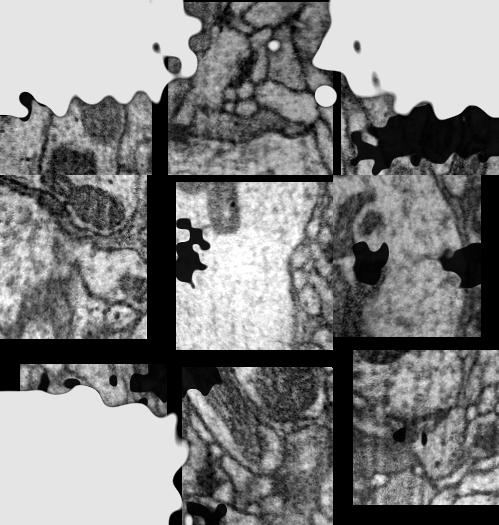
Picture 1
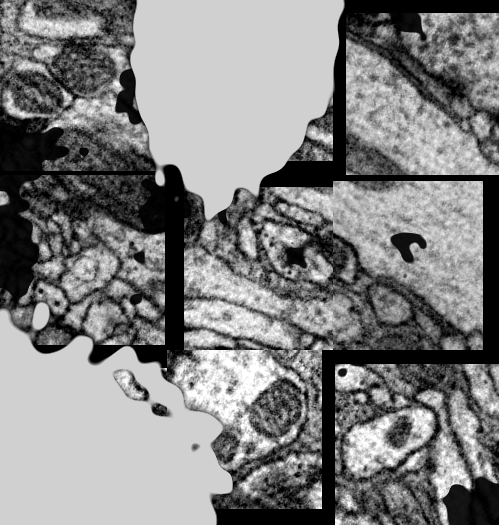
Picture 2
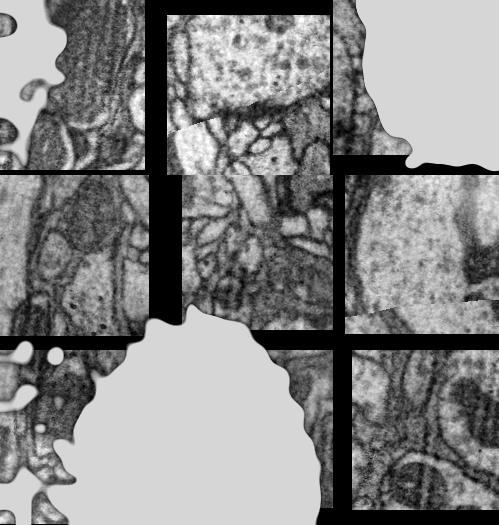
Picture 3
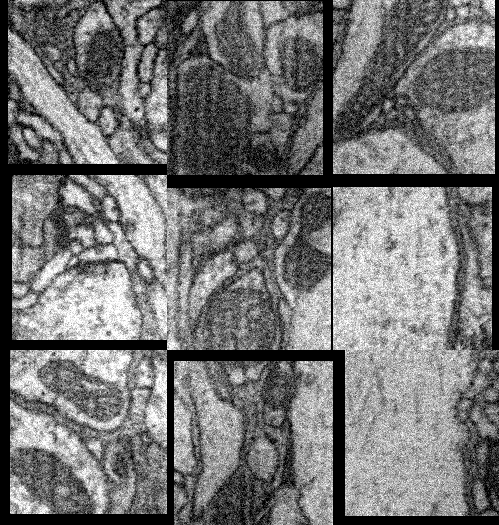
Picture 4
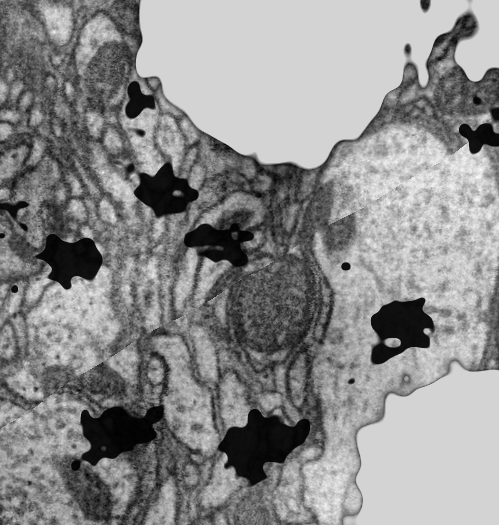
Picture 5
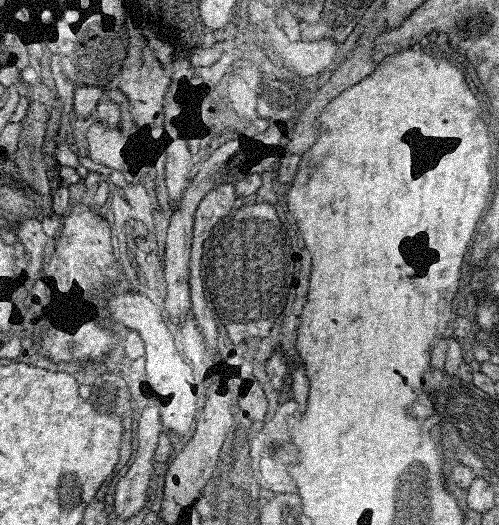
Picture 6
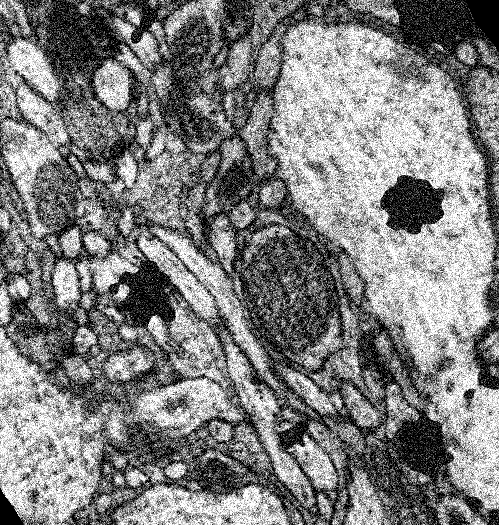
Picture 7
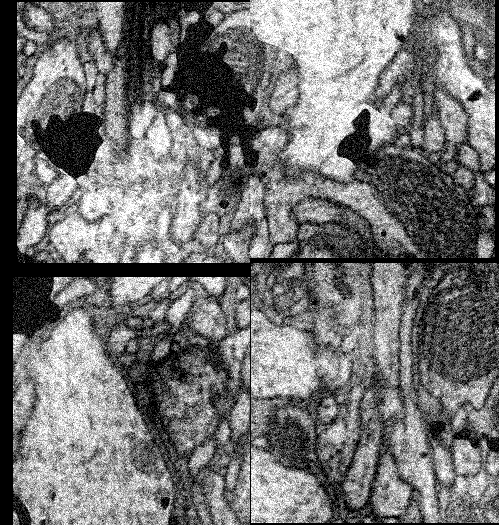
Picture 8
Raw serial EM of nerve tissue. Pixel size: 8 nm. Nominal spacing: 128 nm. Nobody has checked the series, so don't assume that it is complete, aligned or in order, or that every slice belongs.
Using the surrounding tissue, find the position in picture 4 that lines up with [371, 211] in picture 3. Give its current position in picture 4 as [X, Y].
[444, 306]

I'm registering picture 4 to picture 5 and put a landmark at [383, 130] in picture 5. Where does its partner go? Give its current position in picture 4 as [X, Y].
[368, 123]

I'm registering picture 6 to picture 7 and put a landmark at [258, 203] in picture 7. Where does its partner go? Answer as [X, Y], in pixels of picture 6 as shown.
[269, 178]

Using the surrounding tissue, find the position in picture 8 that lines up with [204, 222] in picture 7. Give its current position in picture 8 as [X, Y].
[177, 221]

